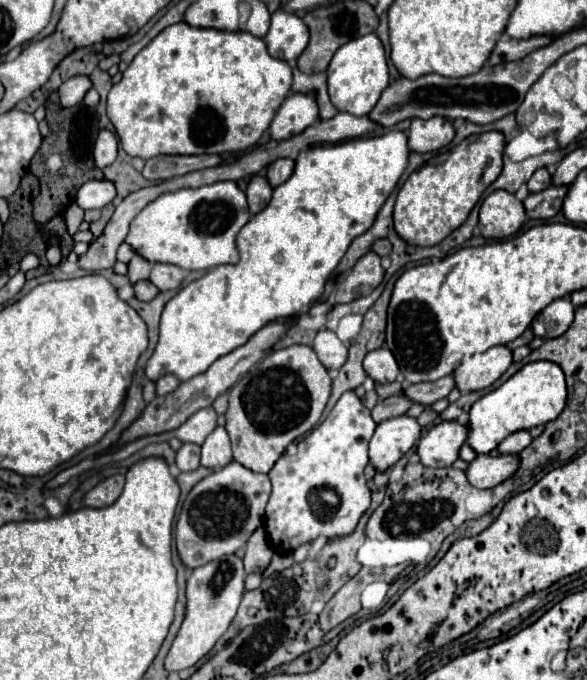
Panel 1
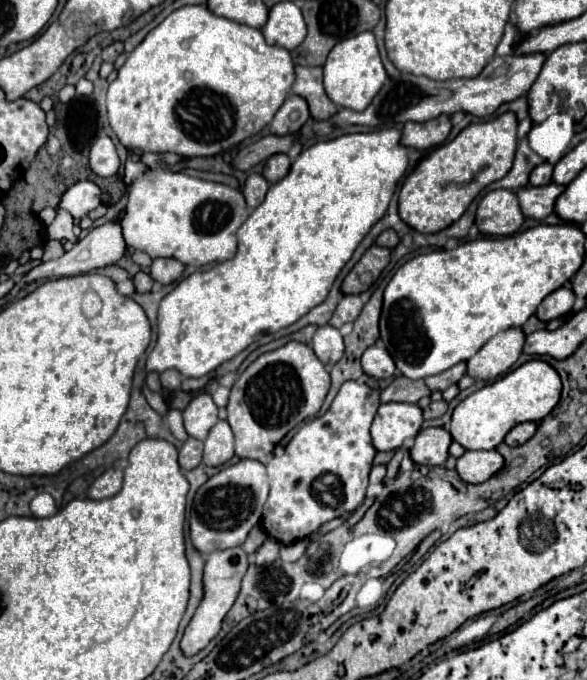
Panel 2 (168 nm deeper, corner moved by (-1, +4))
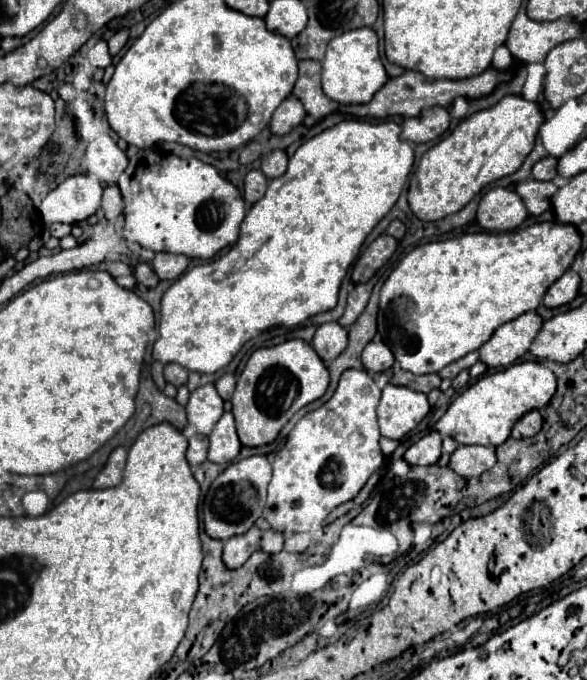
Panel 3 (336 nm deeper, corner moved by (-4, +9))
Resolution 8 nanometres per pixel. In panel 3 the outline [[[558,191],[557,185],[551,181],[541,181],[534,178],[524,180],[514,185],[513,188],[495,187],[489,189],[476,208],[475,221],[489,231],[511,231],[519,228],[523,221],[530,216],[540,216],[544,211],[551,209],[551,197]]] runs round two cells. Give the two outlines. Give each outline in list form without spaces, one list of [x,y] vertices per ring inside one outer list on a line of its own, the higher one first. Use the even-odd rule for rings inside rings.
[[[530,178],[514,185],[513,190],[525,202],[530,216],[540,216],[544,211],[551,209],[551,197],[558,191],[558,187],[553,180]]]
[[[513,188],[489,189],[476,208],[475,221],[489,231],[511,231],[519,228],[529,217],[525,202]]]

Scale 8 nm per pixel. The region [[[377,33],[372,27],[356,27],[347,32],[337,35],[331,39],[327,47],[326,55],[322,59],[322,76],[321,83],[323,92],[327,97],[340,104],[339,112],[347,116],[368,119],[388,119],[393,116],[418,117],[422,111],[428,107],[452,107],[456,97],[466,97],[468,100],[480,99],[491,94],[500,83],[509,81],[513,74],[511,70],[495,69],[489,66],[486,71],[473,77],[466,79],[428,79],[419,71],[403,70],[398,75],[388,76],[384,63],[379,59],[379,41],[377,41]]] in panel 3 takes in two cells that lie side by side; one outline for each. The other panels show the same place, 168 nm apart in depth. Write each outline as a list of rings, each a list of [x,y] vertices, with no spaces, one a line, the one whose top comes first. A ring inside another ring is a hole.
[[[356,27],[331,39],[326,55],[322,59],[321,83],[323,92],[337,104],[357,105],[369,103],[391,78],[386,73],[384,63],[379,59],[379,41],[372,27]]]
[[[489,66],[486,71],[466,79],[428,79],[419,71],[403,70],[398,75],[392,75],[383,87],[375,93],[375,96],[369,103],[357,105],[339,106],[339,112],[347,116],[368,119],[388,119],[393,116],[418,117],[422,111],[428,107],[452,107],[456,97],[466,97],[468,100],[480,99],[491,94],[500,83],[509,81],[513,77],[511,70],[495,69]]]

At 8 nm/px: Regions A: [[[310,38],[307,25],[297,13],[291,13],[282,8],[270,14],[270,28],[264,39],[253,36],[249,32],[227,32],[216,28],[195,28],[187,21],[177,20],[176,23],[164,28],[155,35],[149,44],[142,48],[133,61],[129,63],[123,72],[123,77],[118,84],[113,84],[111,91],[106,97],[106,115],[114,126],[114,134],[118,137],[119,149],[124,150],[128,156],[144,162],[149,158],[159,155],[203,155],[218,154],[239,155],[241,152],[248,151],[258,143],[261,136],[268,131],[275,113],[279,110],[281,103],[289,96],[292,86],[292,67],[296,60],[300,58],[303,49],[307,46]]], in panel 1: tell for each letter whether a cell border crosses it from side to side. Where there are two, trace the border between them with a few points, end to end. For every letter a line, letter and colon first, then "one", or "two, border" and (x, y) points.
A: two, border (264, 39), (266, 49), (274, 57), (284, 59), (293, 64)

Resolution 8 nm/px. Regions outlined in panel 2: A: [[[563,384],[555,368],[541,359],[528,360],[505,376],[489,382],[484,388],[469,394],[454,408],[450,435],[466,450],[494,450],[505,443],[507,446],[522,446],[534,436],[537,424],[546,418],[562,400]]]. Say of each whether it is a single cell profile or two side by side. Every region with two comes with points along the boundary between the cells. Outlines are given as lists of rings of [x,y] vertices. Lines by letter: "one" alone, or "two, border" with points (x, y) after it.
A: two, border (534, 423), (532, 421), (518, 423), (503, 437), (503, 442)

